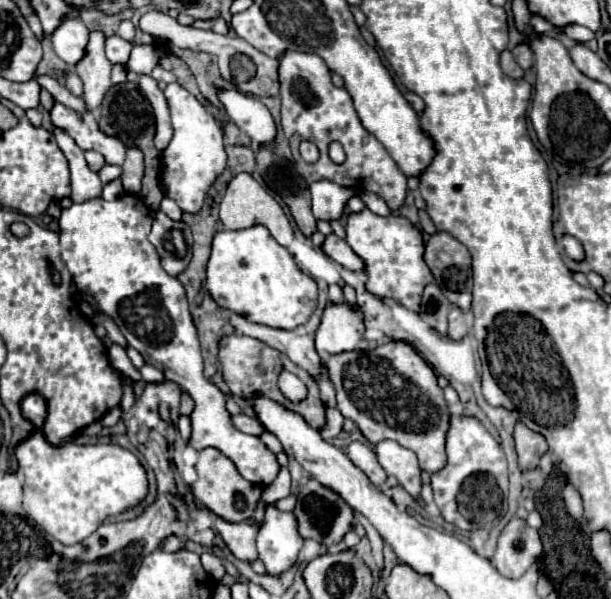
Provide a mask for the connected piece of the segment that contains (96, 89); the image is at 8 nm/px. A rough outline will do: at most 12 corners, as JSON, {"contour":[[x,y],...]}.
{"contour":[[90,31],[86,55],[76,63],[88,109],[110,89],[112,63],[106,35]]}

